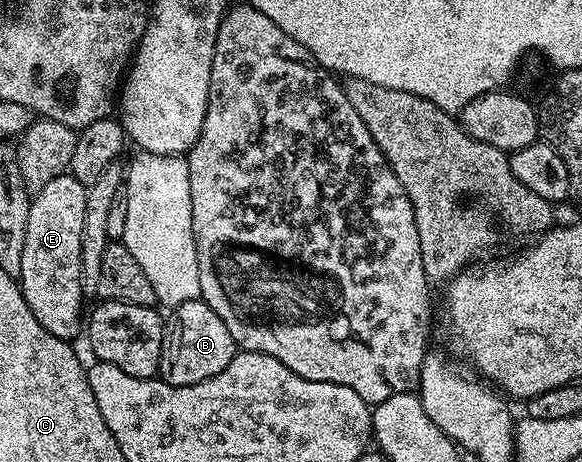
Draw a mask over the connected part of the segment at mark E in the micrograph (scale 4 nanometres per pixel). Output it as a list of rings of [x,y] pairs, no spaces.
[[[70,174],[53,178],[53,182],[41,186],[41,190],[30,197],[21,274],[17,279],[25,302],[29,302],[29,310],[33,310],[35,316],[75,316],[83,308],[81,230],[85,227],[86,197],[87,185],[77,182]]]

